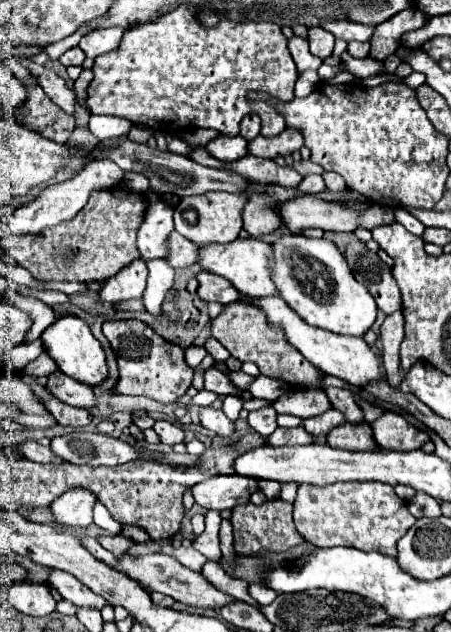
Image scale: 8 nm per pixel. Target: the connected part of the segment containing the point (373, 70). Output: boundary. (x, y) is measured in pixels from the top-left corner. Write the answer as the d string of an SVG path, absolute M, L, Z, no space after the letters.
M348 51L342 53L342 63L346 65L346 69L356 75L358 79L368 79L368 77L376 77L376 75L384 75L384 63L376 61L372 57L364 57L364 59L354 59L350 57Z

